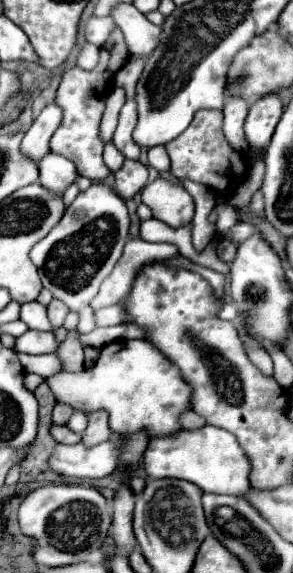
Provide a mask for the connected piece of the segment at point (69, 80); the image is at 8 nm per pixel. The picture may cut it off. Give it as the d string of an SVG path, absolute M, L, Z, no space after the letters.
M116 29L110 35L110 41L100 49L100 63L96 65L94 71L84 71L84 69L70 69L62 75L62 81L56 91L56 105L62 109L64 117L60 127L50 139L50 151L56 155L68 157L74 165L78 175L88 177L92 183L102 183L110 177L110 169L102 161L102 149L104 143L98 137L98 125L102 111L106 107L106 97L112 89L112 77L122 69L122 65L128 59L128 49L124 49L124 37Z

